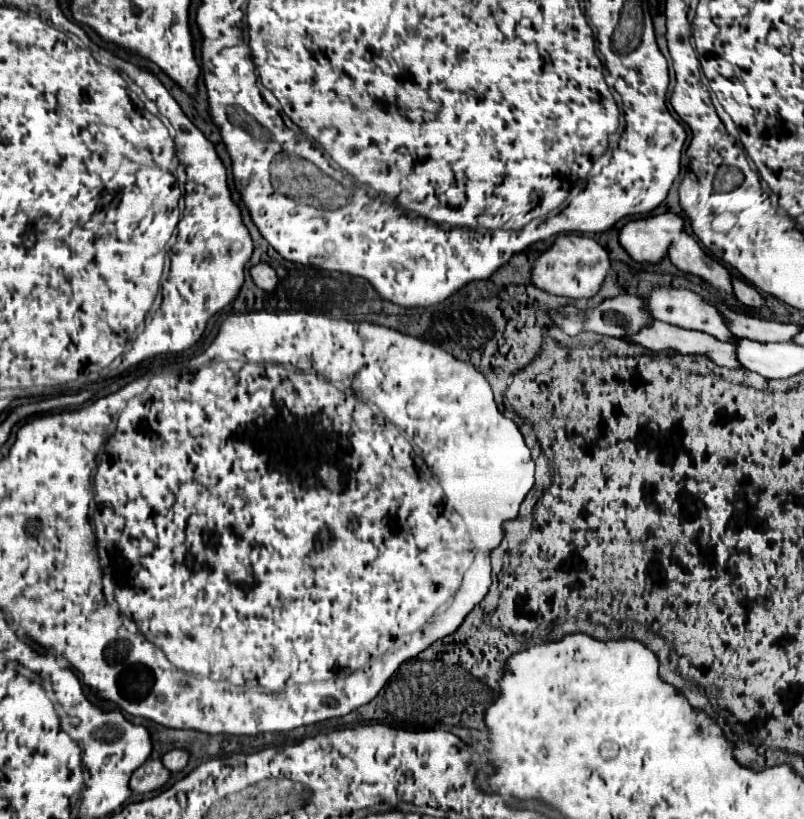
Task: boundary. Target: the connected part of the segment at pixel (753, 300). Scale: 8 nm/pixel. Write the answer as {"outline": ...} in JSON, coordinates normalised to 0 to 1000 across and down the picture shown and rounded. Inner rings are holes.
{"outline":[[[913,339],[913,354],[915,354],[915,364],[930,376],[948,376],[953,371],[953,366],[940,357],[940,352],[935,352],[933,347],[918,339]]]}

